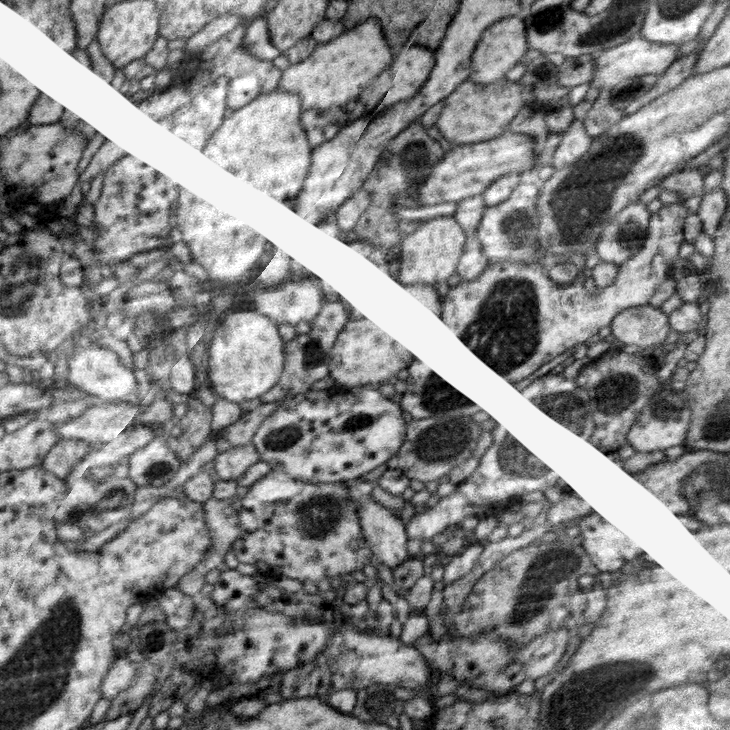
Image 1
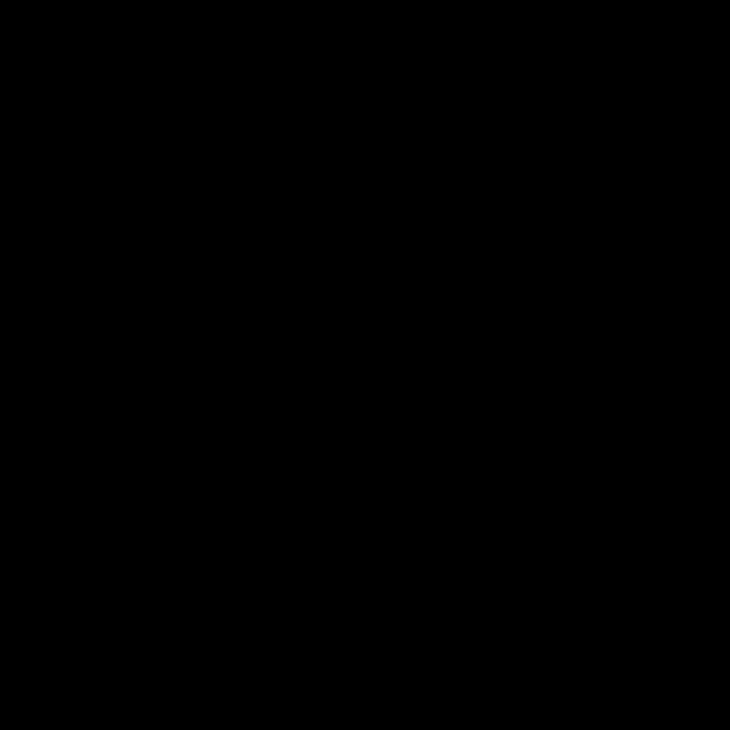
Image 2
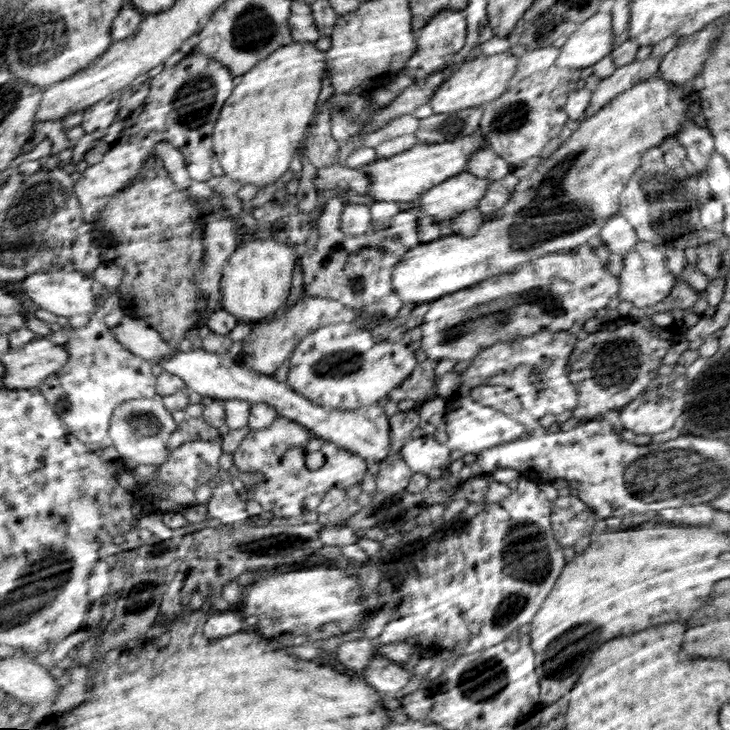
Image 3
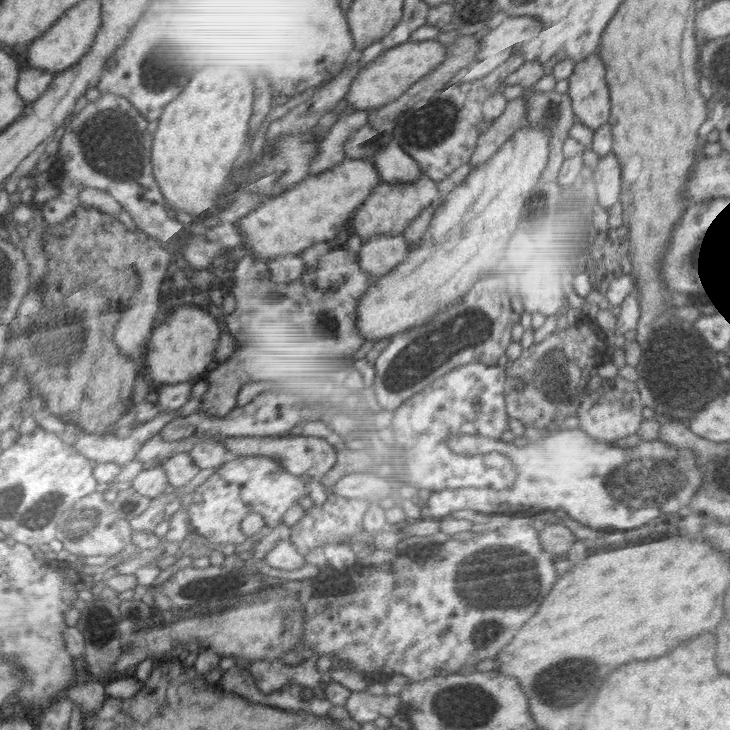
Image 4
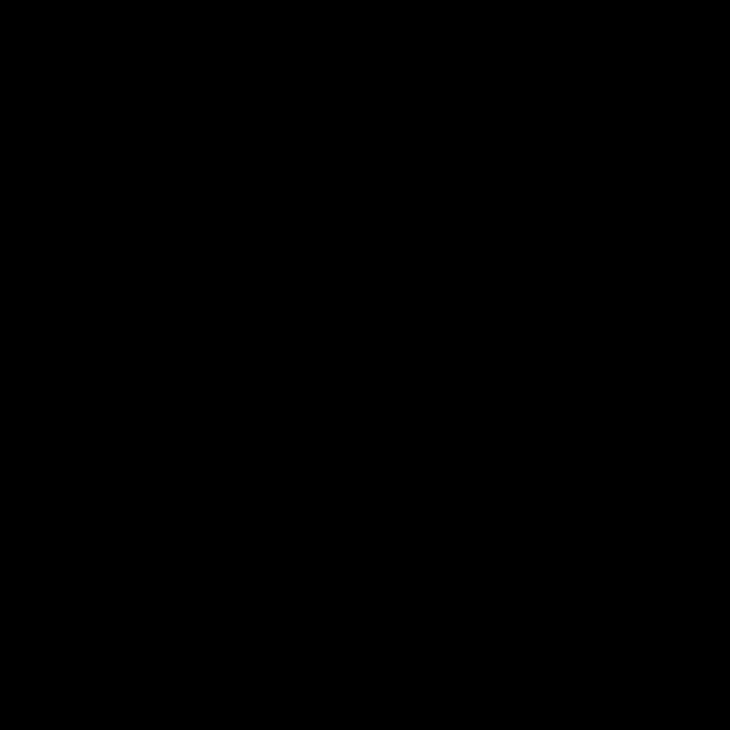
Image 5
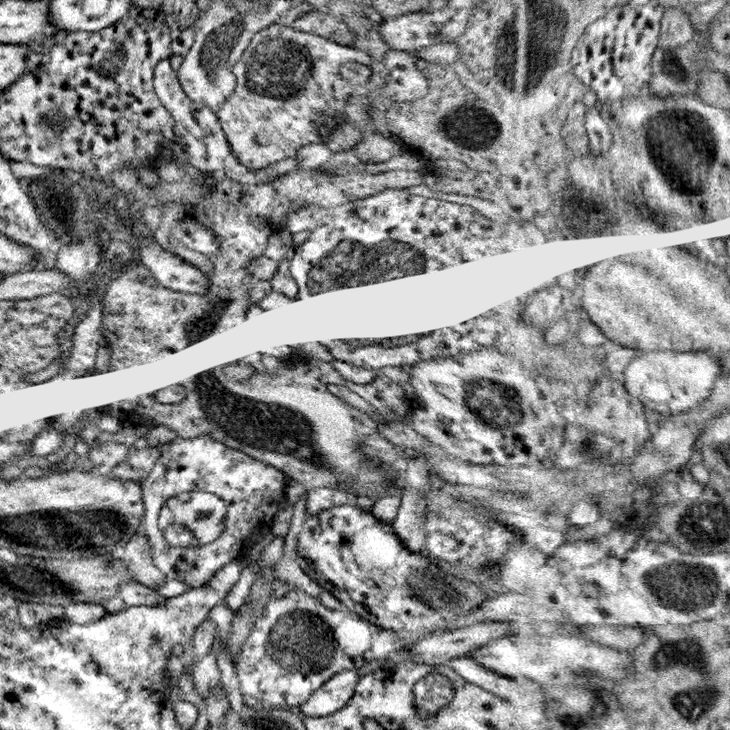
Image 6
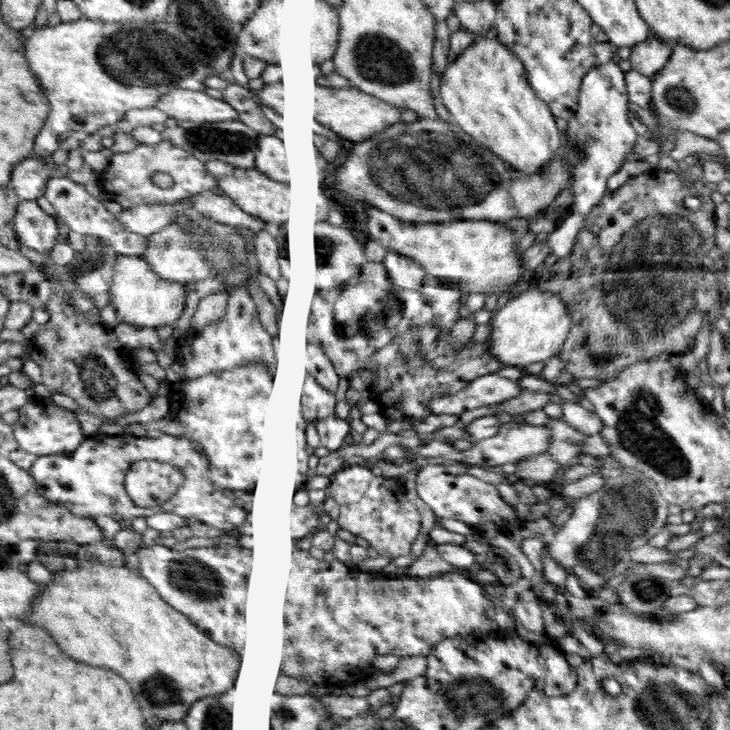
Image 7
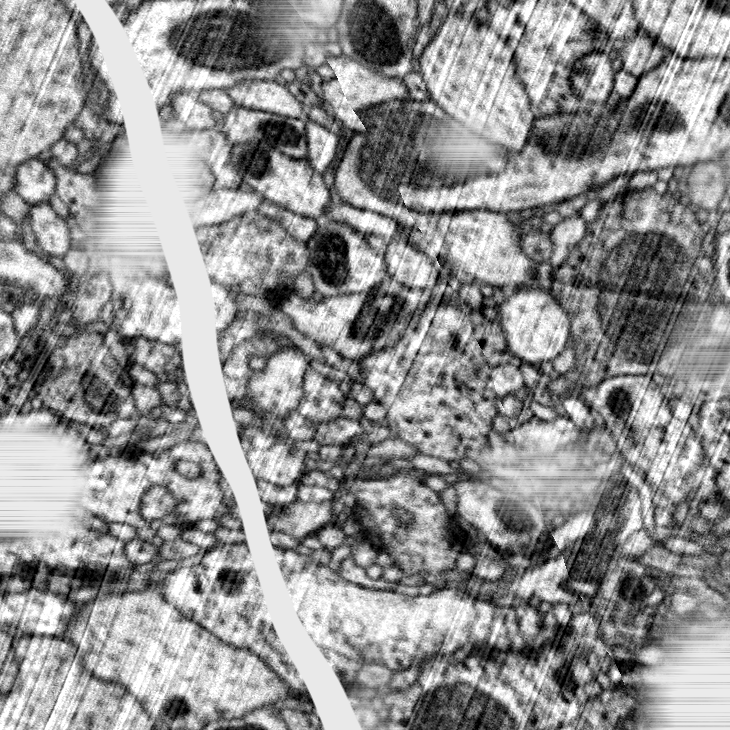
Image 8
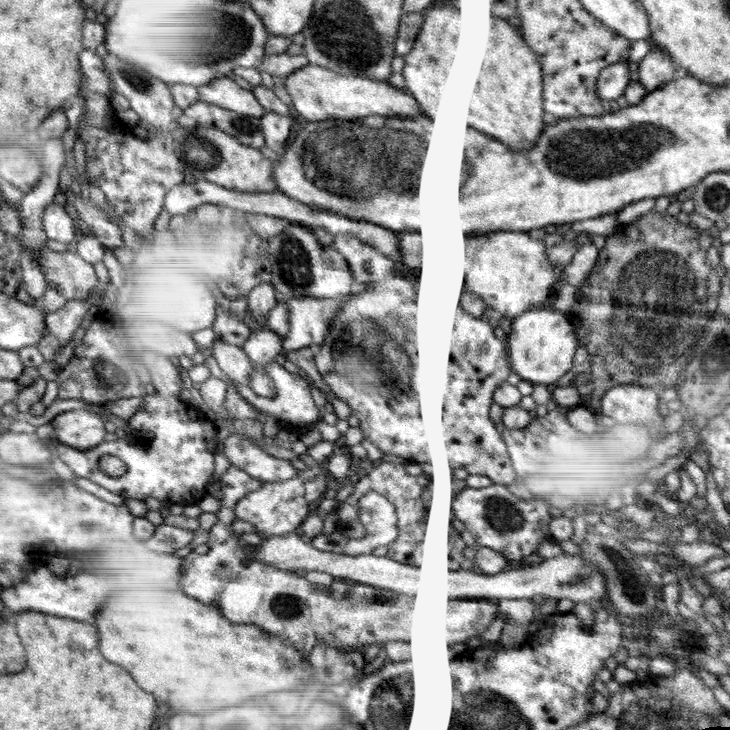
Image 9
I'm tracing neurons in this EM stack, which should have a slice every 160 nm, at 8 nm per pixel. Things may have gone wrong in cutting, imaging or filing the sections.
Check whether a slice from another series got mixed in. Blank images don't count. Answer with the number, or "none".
6

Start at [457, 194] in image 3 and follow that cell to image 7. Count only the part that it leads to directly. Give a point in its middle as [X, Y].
[273, 202]

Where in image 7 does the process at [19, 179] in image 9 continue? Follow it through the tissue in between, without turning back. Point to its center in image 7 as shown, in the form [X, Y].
[28, 182]

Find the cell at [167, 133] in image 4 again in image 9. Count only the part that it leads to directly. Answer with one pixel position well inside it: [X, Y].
[492, 81]

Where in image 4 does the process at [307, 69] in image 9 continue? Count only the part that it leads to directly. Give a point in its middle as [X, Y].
[386, 77]

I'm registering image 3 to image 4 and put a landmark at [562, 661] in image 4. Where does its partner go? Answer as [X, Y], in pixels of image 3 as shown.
[559, 635]

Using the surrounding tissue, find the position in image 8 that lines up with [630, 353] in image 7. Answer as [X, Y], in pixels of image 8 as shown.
[615, 364]

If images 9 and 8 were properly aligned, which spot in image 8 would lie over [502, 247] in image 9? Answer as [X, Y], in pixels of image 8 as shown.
[494, 230]

